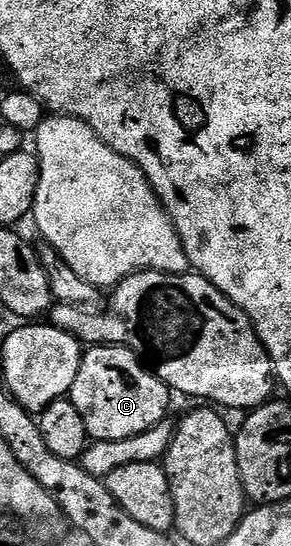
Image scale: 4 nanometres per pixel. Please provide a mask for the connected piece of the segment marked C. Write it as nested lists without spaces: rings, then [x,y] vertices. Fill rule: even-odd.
[[[95,345],[82,354],[76,383],[72,383],[68,400],[80,411],[86,435],[90,441],[132,439],[160,422],[167,420],[166,408],[170,405],[171,390],[140,358],[121,345]]]

